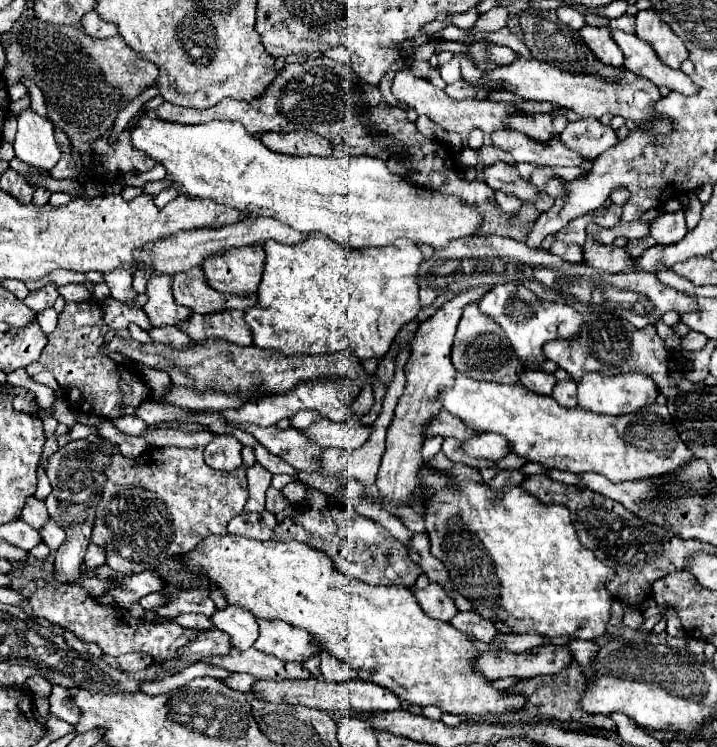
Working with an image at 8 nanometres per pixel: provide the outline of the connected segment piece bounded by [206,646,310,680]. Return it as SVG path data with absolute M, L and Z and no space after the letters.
M236 646L230 648L224 656L212 656L206 660L208 664L218 664L228 668L230 672L248 672L256 678L266 680L298 680L298 678L310 678L310 672L302 668L302 664L290 664L282 660L274 660L272 656L266 656L264 652L258 652L256 648L250 648L246 652L240 652Z

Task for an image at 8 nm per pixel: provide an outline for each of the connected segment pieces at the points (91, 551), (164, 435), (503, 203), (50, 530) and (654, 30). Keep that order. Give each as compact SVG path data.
M90 544L84 556L86 568L98 568L104 564L104 560L106 560L106 552L102 552L102 548L98 548L96 544Z
M148 428L142 434L142 440L148 446L180 446L180 448L194 448L194 446L206 446L216 434L210 430L202 432L182 432L174 428Z
M495 191L495 200L503 212L507 214L513 214L518 211L522 204L522 200L519 200L516 196L507 195L503 191Z
M48 518L48 522L38 530L40 532L40 536L42 536L42 542L46 542L46 546L50 548L50 550L58 550L60 548L60 544L64 542L64 530L52 520L52 518Z
M642 10L636 16L636 36L648 42L658 58L670 68L680 68L688 58L684 42L672 32L672 28L658 16L656 10Z

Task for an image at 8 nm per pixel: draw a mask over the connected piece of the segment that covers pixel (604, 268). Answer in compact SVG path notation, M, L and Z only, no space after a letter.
M588 238L584 244L584 262L600 272L618 274L618 272L634 270L636 258L632 258L624 248L602 246L592 238Z

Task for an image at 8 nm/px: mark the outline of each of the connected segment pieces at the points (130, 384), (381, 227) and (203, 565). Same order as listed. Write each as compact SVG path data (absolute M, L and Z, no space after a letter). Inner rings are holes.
M68 302L58 316L56 330L44 346L42 366L54 374L60 388L70 396L72 410L116 420L126 414L136 414L138 406L150 400L150 384L144 376L100 354L98 346L102 346L106 332L108 324L102 318L98 302Z
M142 118L132 130L132 144L144 150L150 158L158 160L174 182L182 184L192 198L210 198L218 204L250 212L256 216L268 216L292 226L298 232L322 232L330 240L348 246L386 246L396 238L418 240L434 250L446 248L450 240L476 236L482 216L476 208L458 196L448 196L416 186L414 182L392 174L380 158L372 156L344 156L340 160L318 156L286 156L270 152L260 140L252 138L242 124L234 122L206 122L206 124L170 124L164 120Z
M206 536L194 550L180 556L182 564L190 572L198 572L216 584L224 592L224 598L230 606L248 608L256 618L262 620L282 620L290 626L304 628L316 640L322 640L322 646L328 654L350 664L358 678L374 682L392 690L400 700L418 706L438 706L442 712L450 714L470 714L470 716L500 716L516 714L524 708L526 698L516 696L512 690L496 690L492 680L476 672L474 658L478 656L476 646L468 640L466 634L458 632L452 624L430 620L414 598L410 588L394 586L372 586L348 576L342 576L330 564L326 554L300 544L300 542L260 542L244 536Z

